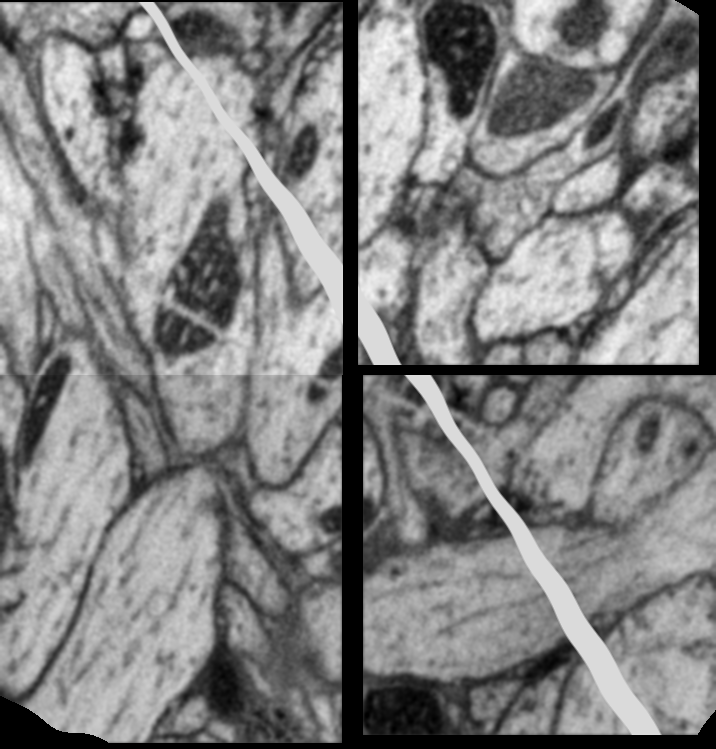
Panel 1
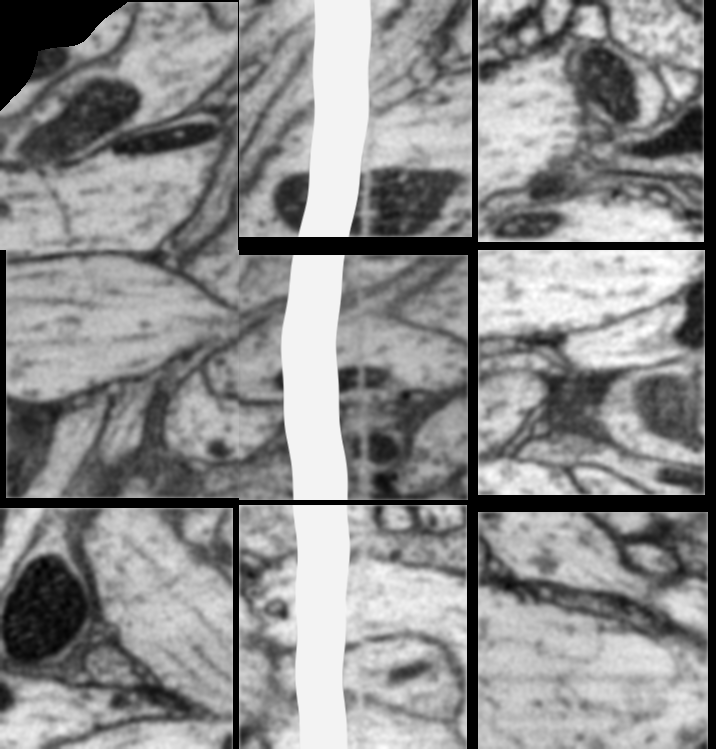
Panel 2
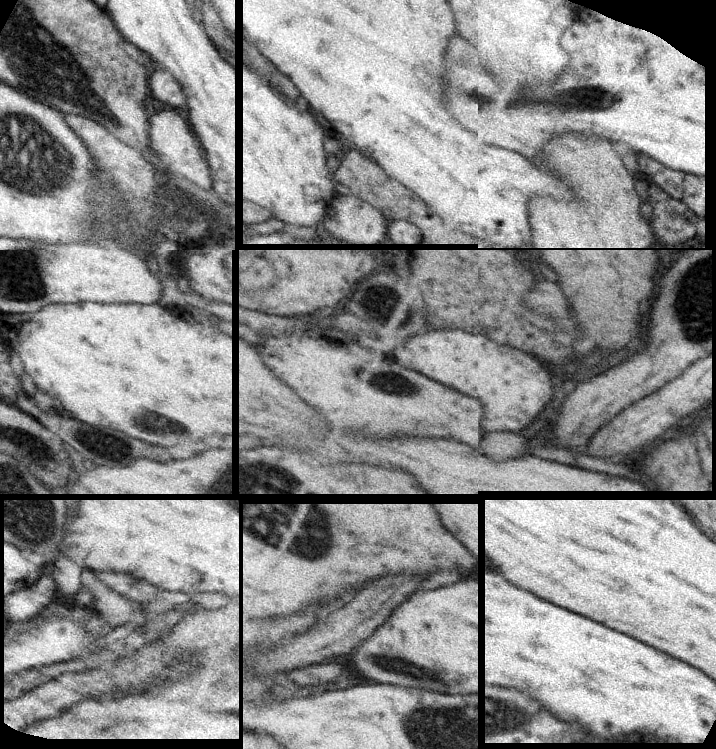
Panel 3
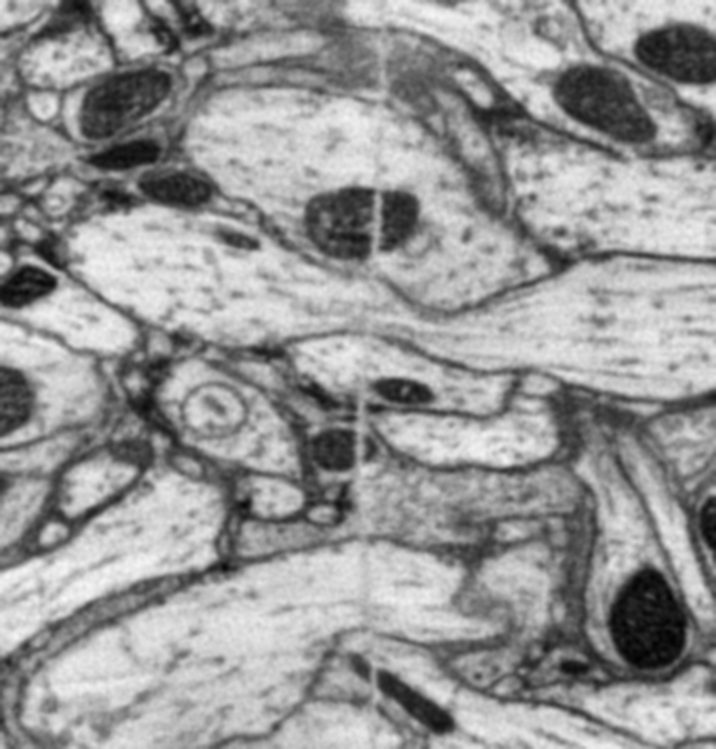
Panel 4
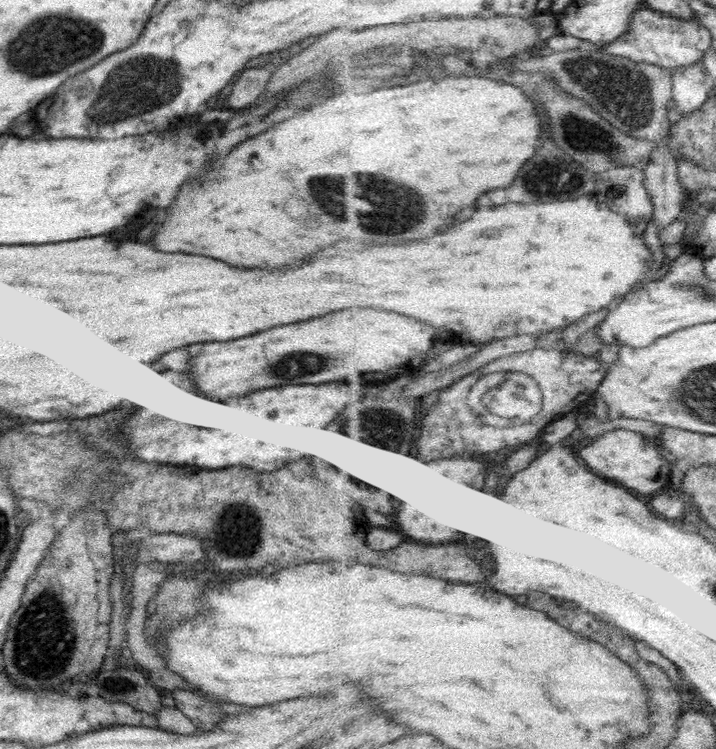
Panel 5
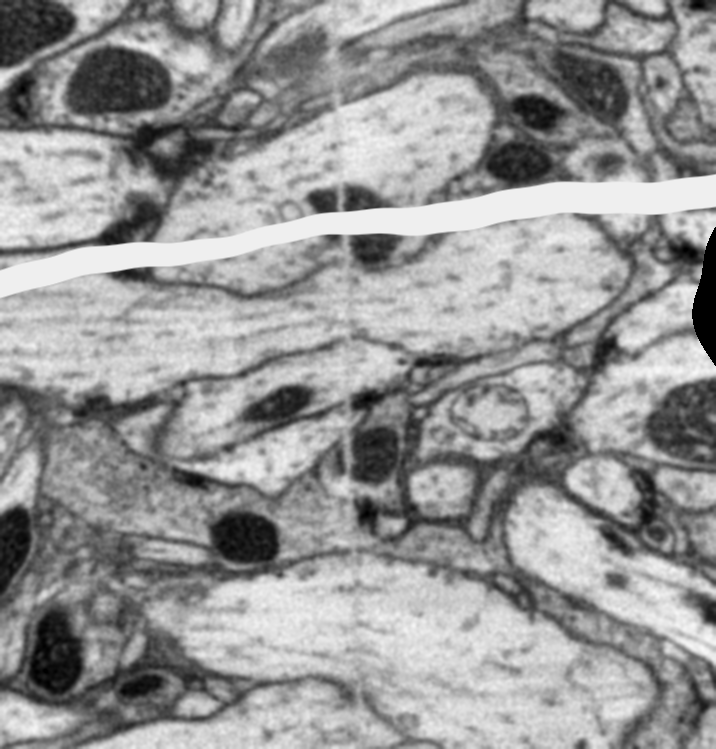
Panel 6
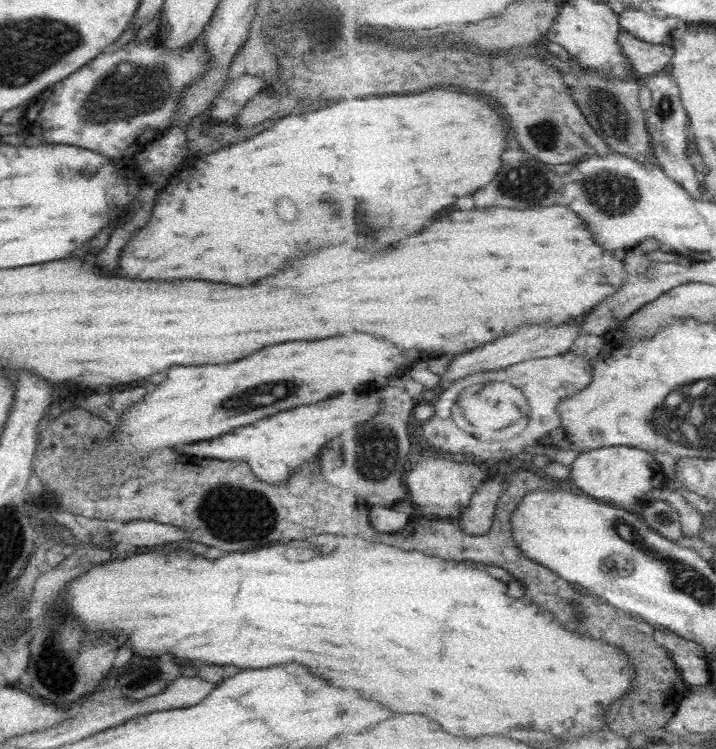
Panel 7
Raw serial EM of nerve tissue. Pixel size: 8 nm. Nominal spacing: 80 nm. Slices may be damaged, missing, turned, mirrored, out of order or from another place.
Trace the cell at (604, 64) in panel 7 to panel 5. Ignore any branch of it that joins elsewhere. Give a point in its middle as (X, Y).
(600, 17)

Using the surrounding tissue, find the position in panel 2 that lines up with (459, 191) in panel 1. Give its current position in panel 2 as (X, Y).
(558, 384)

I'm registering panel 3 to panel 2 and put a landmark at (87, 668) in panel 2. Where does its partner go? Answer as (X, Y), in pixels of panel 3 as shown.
(695, 235)

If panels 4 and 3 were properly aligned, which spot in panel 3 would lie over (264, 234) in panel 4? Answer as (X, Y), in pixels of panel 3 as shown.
(194, 445)

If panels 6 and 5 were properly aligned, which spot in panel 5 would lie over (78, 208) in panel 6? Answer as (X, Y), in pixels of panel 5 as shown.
(85, 207)

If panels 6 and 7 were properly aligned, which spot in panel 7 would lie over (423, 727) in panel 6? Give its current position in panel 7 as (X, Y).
(416, 701)

